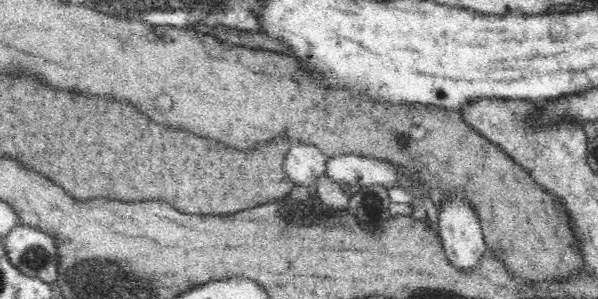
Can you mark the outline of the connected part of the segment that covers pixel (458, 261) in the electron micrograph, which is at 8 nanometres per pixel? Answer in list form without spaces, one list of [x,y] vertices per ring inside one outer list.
[[[463,198],[446,201],[439,209],[438,234],[449,264],[455,266],[457,270],[473,270],[478,267],[478,264],[481,264],[487,247],[483,243],[483,233],[481,233],[479,217],[475,214],[475,210],[471,209],[467,201],[459,201],[459,199]]]

